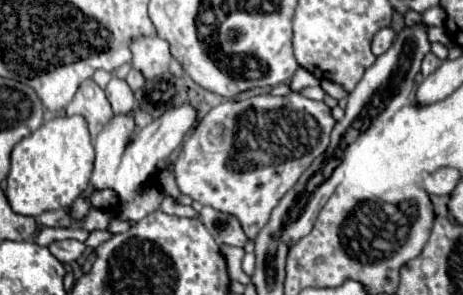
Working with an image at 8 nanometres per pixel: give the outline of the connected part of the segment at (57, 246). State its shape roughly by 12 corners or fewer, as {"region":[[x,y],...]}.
{"region":[[75,239],[49,245],[53,257],[61,263],[77,261],[85,243]]}

